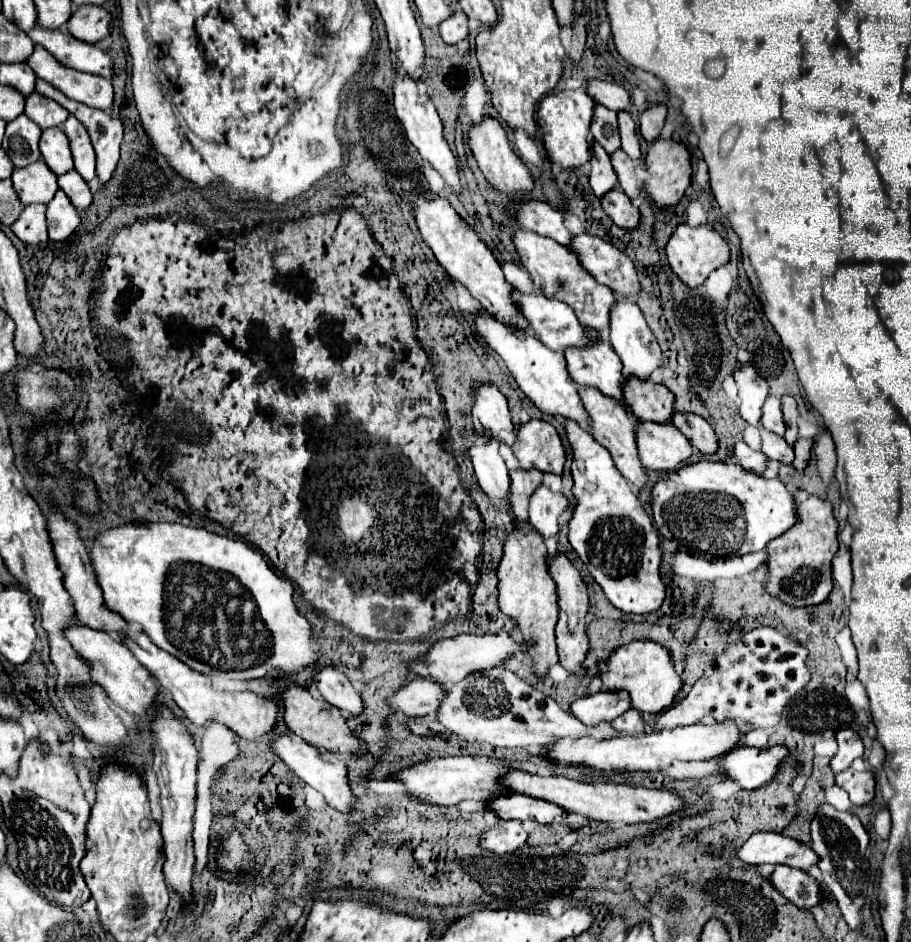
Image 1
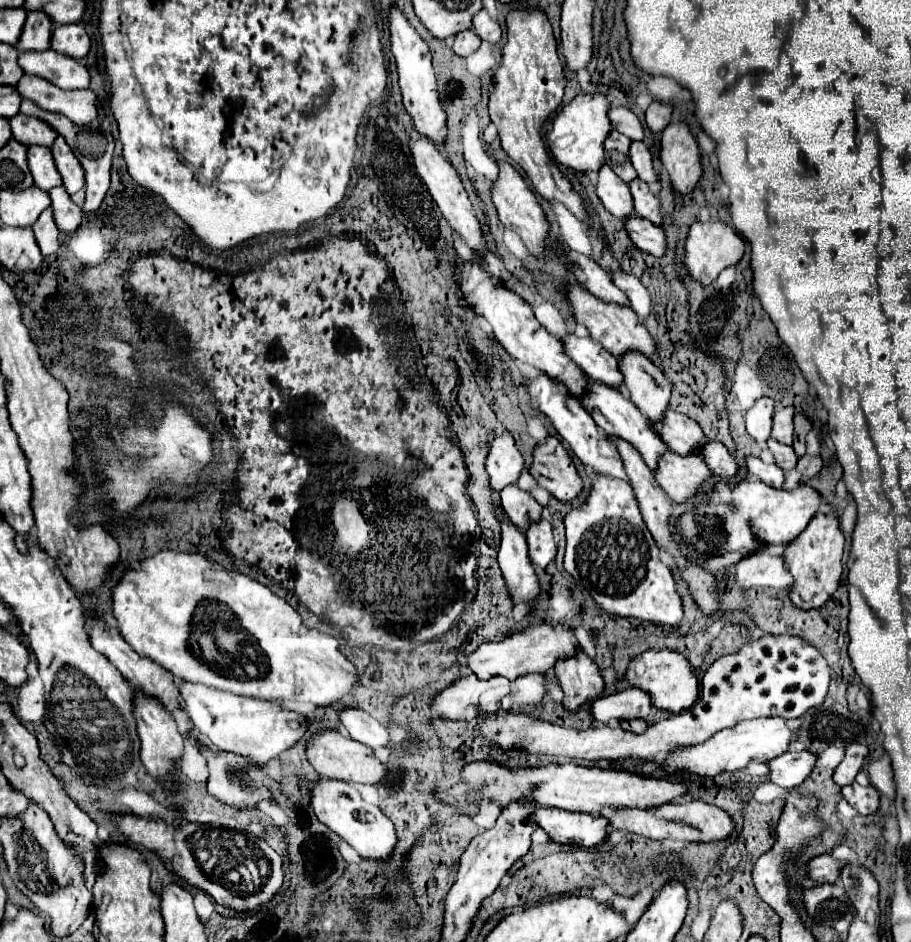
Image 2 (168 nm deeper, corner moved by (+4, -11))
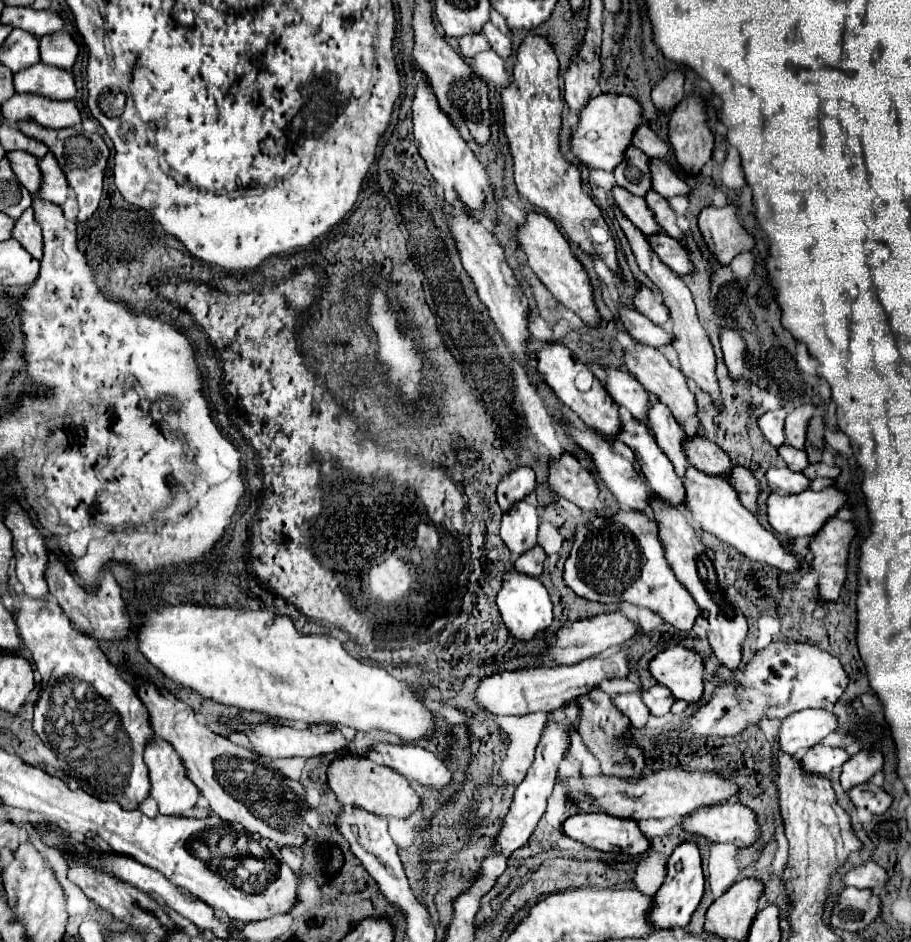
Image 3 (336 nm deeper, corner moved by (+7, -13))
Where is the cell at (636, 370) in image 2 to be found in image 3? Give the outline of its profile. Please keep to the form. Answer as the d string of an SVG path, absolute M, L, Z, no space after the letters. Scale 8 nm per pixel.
M652 398L652 406L650 406L650 426L656 434L656 442L662 448L662 452L668 456L668 460L672 462L676 474L680 478L684 478L686 468L690 466L686 452L684 452L684 432L678 426L678 422L674 420L672 412L656 398Z

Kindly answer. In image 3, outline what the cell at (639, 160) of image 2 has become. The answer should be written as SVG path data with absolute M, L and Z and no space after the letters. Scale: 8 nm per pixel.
M652 158L650 170L652 170L652 190L656 190L660 196L672 198L690 194L690 186L670 164Z

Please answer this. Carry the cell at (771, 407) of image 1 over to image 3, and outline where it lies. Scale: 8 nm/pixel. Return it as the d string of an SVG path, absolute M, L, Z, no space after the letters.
M804 404L798 406L792 414L788 414L786 418L786 444L792 448L804 448L806 442L806 424L810 422L812 414L814 414L814 406Z

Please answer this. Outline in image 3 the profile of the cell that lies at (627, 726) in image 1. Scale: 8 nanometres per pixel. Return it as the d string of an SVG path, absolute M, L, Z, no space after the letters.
M630 692L630 694L618 694L612 698L616 708L632 722L634 728L644 728L650 716L650 710L642 702L640 692Z

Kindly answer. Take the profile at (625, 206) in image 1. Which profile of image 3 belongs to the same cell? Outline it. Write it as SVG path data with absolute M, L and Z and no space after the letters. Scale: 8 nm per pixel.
M660 232L656 236L648 236L648 240L650 240L654 252L660 256L660 260L670 270L674 270L680 276L686 276L686 274L692 274L694 272L694 264L690 260L690 252L678 240L666 236L664 232Z

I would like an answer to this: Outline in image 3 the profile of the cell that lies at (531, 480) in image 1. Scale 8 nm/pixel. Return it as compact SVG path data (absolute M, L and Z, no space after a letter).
M528 502L514 504L502 518L500 536L514 556L524 554L536 546L538 512Z

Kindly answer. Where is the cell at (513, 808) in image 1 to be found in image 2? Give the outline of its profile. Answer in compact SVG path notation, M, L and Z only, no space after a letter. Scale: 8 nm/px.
M537 808L525 822L537 824L553 842L561 844L591 848L601 844L607 836L607 820L583 812L569 814L557 808Z

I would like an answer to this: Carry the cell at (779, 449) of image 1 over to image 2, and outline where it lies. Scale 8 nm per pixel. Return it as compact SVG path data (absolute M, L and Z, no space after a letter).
M769 438L769 440L767 440L767 448L769 448L769 452L773 454L775 464L777 464L781 470L791 470L791 468L795 468L797 456L795 456L795 452L793 452L791 446L785 446L785 444L775 442L773 438Z

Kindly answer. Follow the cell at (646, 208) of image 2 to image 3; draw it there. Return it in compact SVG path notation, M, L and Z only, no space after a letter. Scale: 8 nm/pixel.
M648 192L646 202L648 202L650 210L654 212L656 222L660 224L662 232L666 232L668 236L672 236L676 240L684 240L684 232L676 226L676 212L670 208L668 200L658 196L658 192Z

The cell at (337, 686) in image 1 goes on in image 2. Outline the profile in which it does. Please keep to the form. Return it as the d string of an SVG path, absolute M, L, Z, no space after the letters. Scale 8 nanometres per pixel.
M345 706L339 710L339 724L351 734L353 740L369 746L369 748L379 748L391 744L389 730L379 724L375 718L371 718L367 712L361 708L351 708Z

